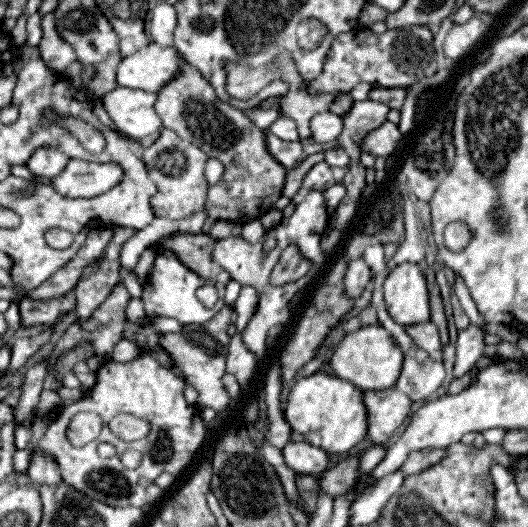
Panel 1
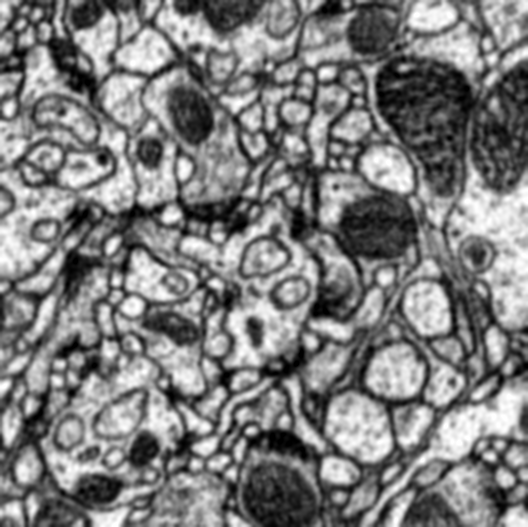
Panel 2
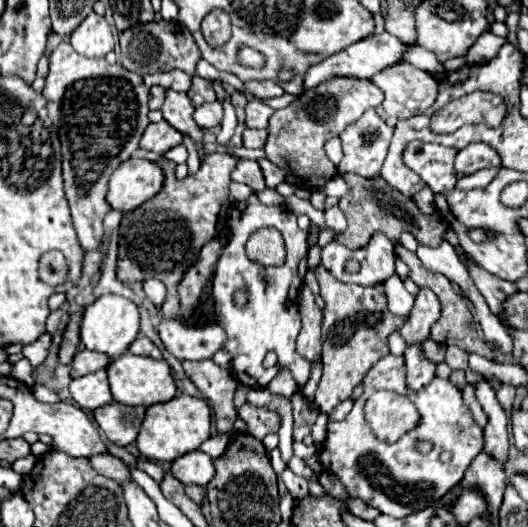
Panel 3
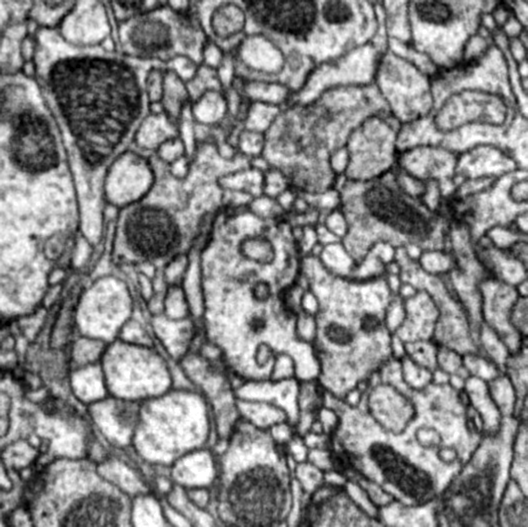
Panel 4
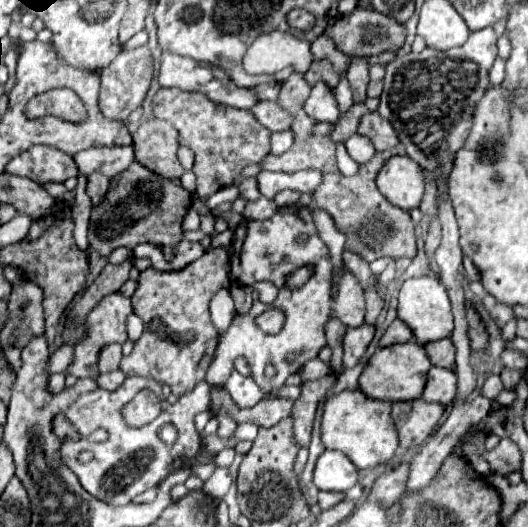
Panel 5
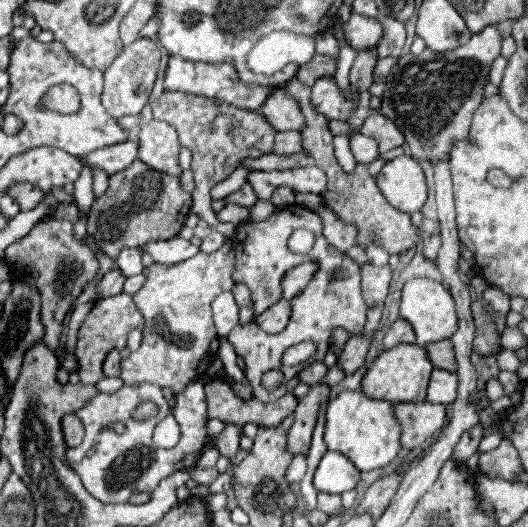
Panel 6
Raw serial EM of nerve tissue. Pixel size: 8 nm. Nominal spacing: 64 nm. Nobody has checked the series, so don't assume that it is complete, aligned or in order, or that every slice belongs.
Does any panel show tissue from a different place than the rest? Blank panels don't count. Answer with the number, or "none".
none

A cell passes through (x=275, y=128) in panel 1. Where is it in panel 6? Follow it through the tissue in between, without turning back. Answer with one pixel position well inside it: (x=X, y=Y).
(x=282, y=111)

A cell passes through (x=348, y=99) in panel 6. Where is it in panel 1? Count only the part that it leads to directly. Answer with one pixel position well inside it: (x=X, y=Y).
(x=326, y=126)

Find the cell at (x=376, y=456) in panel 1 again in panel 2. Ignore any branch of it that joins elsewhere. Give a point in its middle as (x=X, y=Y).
(x=393, y=470)

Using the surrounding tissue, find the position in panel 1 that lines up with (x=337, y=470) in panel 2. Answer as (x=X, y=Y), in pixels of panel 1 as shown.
(x=302, y=458)

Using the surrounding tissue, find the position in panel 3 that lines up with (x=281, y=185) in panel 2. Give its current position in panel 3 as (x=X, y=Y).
(x=241, y=178)

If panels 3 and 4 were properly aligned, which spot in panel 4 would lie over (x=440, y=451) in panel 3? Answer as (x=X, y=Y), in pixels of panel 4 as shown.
(x=444, y=446)

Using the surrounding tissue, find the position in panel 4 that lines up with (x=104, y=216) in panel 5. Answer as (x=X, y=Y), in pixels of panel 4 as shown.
(x=423, y=216)

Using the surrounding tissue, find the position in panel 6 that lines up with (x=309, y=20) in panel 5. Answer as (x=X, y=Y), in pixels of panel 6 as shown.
(x=309, y=20)

